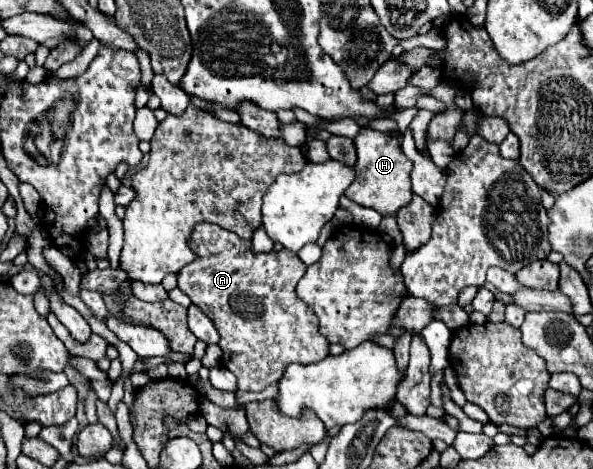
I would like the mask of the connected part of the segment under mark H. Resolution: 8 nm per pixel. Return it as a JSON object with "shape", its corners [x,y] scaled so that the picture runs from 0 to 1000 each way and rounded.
{"shape":[[[610,271],[597,296],[597,309],[604,322],[604,343],[597,352],[600,382],[583,403],[583,420],[610,441],[634,446],[644,458],[668,454],[675,441],[691,433],[695,424],[695,394],[691,394],[695,343],[681,330],[675,292],[668,284],[644,284],[624,271]]]}

